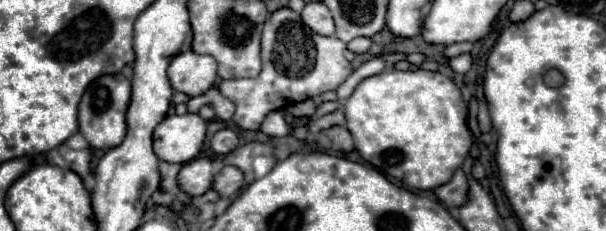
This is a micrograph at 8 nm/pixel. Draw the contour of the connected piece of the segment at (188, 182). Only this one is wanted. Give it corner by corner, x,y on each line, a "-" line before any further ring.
196,158
186,164
182,164
182,170
178,174
178,184
184,192
190,196
200,196
206,190
210,190
214,180
212,174
212,160
208,158

